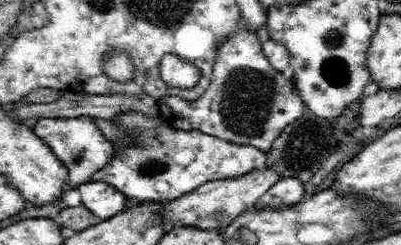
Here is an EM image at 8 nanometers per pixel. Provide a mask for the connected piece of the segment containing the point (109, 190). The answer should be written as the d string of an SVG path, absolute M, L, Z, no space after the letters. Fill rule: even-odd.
M90 181L78 185L81 194L81 203L84 204L96 217L107 220L125 209L126 196L113 185Z

